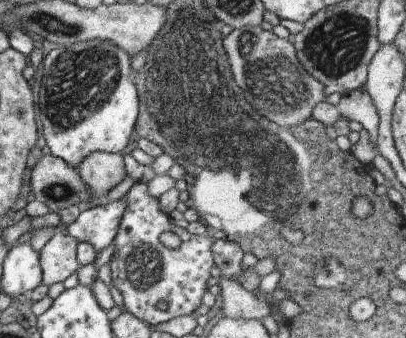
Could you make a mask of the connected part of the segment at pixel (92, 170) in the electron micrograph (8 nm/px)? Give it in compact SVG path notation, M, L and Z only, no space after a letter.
M89 152L78 164L77 173L86 184L88 200L84 207L94 208L106 202L110 188L116 188L125 177L123 158L120 153Z

